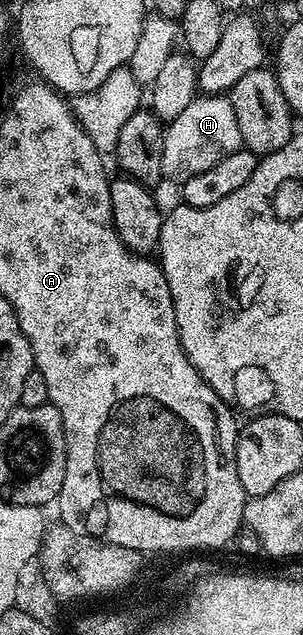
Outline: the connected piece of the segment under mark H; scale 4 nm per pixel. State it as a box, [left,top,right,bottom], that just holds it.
[161,96,243,183]

